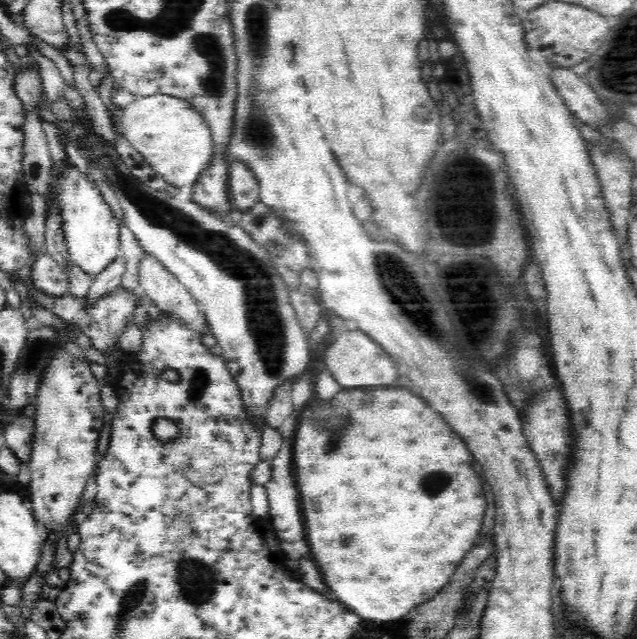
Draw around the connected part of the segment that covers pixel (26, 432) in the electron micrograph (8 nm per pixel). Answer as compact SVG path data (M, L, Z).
M20 414L6 430L4 430L4 438L6 438L6 446L8 450L22 462L28 464L30 456L32 456L32 440L36 434L36 422L24 414Z

